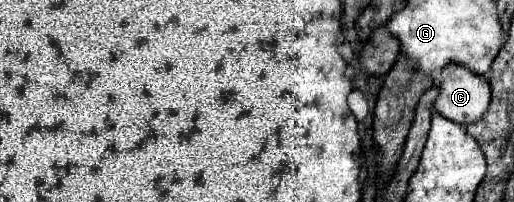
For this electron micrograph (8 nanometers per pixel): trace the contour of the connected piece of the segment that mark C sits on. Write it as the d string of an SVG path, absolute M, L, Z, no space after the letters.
M449 64L441 72L435 110L463 126L479 120L489 108L491 88L485 76L467 72L461 64Z

